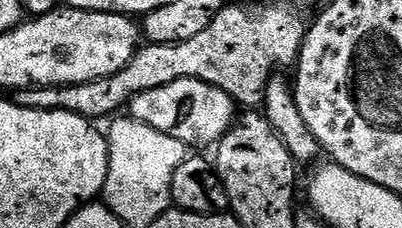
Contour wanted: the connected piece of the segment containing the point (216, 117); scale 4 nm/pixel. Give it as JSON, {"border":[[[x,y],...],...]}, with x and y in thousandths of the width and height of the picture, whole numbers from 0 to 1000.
{"border":[[[453,346],[430,355],[400,390],[371,390],[371,408],[331,425],[321,456],[321,504],[323,518],[351,531],[420,601],[440,601],[440,618],[450,618],[470,654],[485,654],[485,645],[515,645],[522,627],[525,640],[542,632],[590,518],[590,456],[570,425],[570,408],[560,408],[545,382],[488,346]]]}

